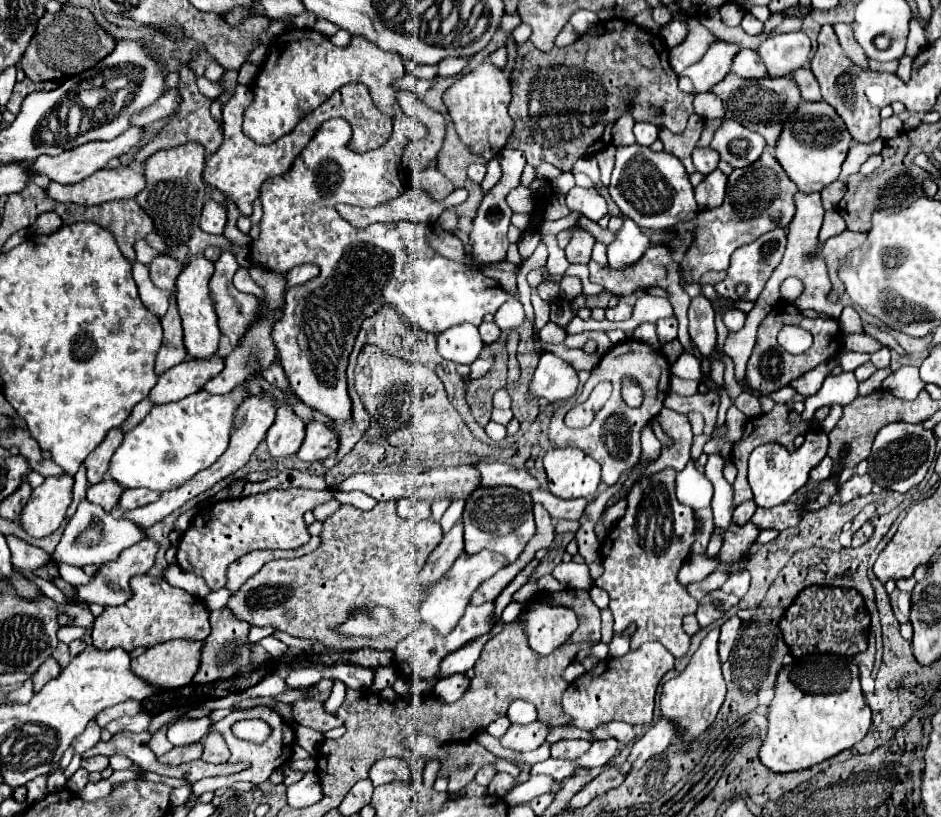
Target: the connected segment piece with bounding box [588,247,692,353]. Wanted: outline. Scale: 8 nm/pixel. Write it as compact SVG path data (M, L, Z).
M650 247L644 253L644 257L634 267L624 269L624 271L616 271L616 269L610 269L610 267L608 269L600 267L596 261L590 261L588 269L590 269L590 281L592 283L600 283L604 289L608 289L612 295L618 295L618 297L626 297L626 295L634 293L636 289L640 289L644 285L666 289L670 293L670 303L674 307L674 315L676 315L676 319L680 323L678 341L684 345L684 349L688 353L692 353L692 349L690 349L690 335L688 335L688 317L686 317L688 305L690 305L690 297L688 297L688 293L680 285L680 273L676 273L676 265L672 265L672 257L670 257L668 249L664 249L664 247Z

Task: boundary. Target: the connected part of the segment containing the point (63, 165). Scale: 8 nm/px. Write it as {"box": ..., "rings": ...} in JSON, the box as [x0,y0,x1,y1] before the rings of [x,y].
{"box":[28,127,142,185],"rings":[[[130,127],[120,137],[112,139],[112,141],[90,141],[90,143],[84,143],[84,145],[80,145],[76,149],[70,149],[70,151],[64,151],[60,155],[54,155],[54,157],[50,157],[50,155],[38,157],[32,165],[28,165],[28,171],[32,175],[46,175],[50,181],[56,181],[56,183],[62,183],[62,185],[78,183],[78,181],[90,177],[92,173],[96,173],[98,169],[106,167],[108,159],[118,157],[118,155],[126,153],[130,147],[138,145],[140,137],[142,137],[142,129],[140,127]]]}

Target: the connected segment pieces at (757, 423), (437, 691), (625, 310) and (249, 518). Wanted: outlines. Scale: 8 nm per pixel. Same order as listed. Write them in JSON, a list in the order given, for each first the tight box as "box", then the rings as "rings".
[{"box":[732,403,812,507],"rings":[[[776,403],[772,409],[772,413],[761,414],[755,418],[760,419],[748,421],[742,439],[734,443],[734,451],[732,451],[732,461],[734,461],[734,465],[738,469],[738,475],[736,475],[736,481],[734,481],[734,507],[738,507],[740,503],[752,499],[752,491],[750,491],[750,485],[746,481],[746,467],[748,467],[748,455],[756,449],[756,445],[766,445],[766,443],[776,441],[776,443],[784,445],[786,449],[794,449],[794,445],[792,445],[794,437],[812,429],[812,423],[804,423],[796,411],[788,409],[782,403]]]},{"box":[434,673,470,703],"rings":[[[456,673],[456,675],[450,675],[450,677],[438,679],[436,685],[434,685],[434,695],[442,703],[454,703],[466,693],[468,687],[470,687],[470,679],[462,673]]]},{"box":[604,301,632,321],"rings":[[[620,301],[616,307],[606,309],[606,315],[604,315],[604,317],[606,317],[608,321],[624,321],[624,319],[628,319],[630,315],[632,315],[632,305]]]},{"box":[176,489,332,589],"rings":[[[274,489],[262,495],[250,495],[242,499],[226,499],[214,505],[204,505],[196,511],[188,531],[184,533],[176,563],[180,569],[204,577],[210,589],[220,589],[226,583],[226,569],[232,561],[244,553],[256,549],[296,549],[308,543],[310,535],[302,515],[320,503],[332,499],[330,489]]]}]

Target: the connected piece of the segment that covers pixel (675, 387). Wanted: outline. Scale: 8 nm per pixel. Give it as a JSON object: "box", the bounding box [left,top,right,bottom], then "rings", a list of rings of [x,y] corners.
{"box":[670,377,698,395],"rings":[[[672,377],[670,391],[678,393],[678,395],[694,395],[694,393],[698,393],[698,381],[684,381],[684,379]]]}

